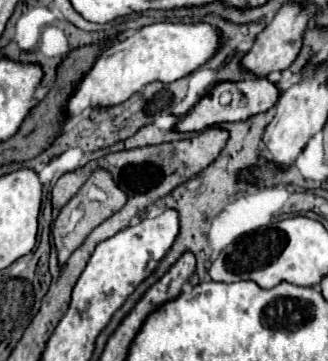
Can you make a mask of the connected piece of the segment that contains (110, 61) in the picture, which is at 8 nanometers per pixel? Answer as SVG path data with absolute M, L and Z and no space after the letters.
M154 23L136 31L132 37L114 43L98 57L96 65L86 73L76 93L68 101L68 113L78 115L88 105L108 107L124 103L130 95L140 91L144 85L162 81L178 81L204 63L224 45L222 33L210 23Z

